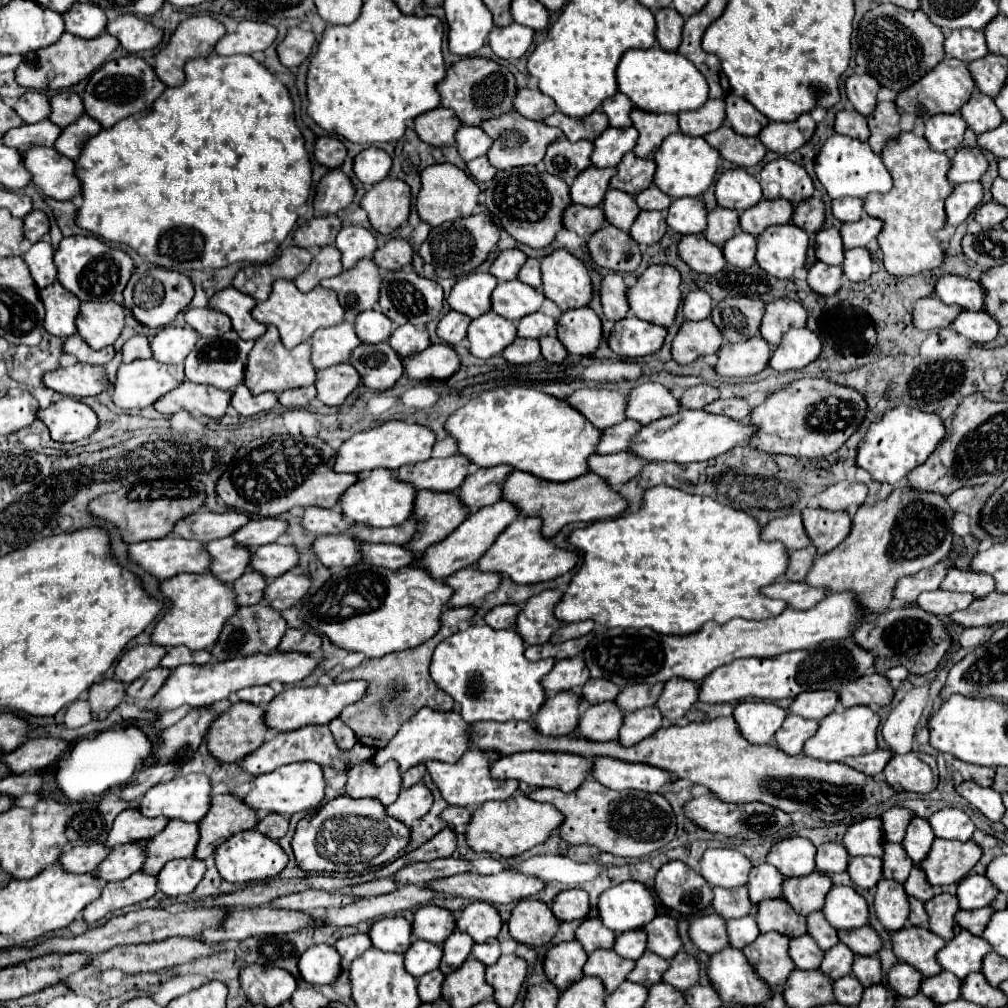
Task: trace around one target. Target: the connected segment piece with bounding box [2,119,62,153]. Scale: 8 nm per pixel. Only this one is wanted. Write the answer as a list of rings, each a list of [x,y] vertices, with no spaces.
[[[50,119],[38,121],[34,125],[22,125],[18,129],[12,129],[4,135],[2,143],[8,147],[16,147],[18,151],[26,151],[32,145],[44,145],[44,147],[54,147],[56,139],[60,137],[62,129],[56,127]]]

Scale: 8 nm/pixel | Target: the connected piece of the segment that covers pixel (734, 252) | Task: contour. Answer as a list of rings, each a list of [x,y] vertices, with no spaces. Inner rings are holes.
[[[738,231],[732,239],[728,239],[728,243],[724,243],[722,247],[724,257],[730,265],[734,267],[752,267],[756,263],[754,255],[756,255],[756,237],[744,231]]]

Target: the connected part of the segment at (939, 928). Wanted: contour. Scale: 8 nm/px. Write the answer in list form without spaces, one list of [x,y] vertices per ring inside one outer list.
[[[940,893],[934,899],[926,901],[926,911],[930,915],[930,929],[942,939],[950,941],[954,937],[954,915],[960,911],[956,895]]]

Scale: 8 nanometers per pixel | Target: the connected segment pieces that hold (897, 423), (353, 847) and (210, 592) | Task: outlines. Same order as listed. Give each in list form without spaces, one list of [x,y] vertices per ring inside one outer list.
[[[896,407],[876,423],[872,423],[858,445],[856,465],[866,469],[876,483],[898,483],[904,479],[914,467],[922,465],[928,455],[936,449],[940,439],[944,437],[946,429],[938,415],[922,413],[910,407]]]
[[[336,797],[316,811],[310,811],[296,825],[292,851],[296,863],[306,873],[362,873],[374,865],[386,865],[408,845],[410,829],[392,819],[376,799]]]
[[[180,573],[164,579],[160,583],[160,591],[166,599],[170,599],[170,607],[152,631],[152,643],[162,647],[186,645],[192,651],[210,649],[212,643],[216,643],[216,635],[220,635],[226,619],[238,609],[232,589],[214,579],[210,573]]]

